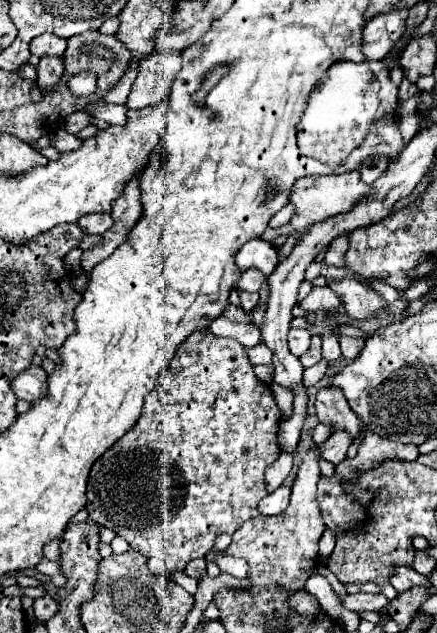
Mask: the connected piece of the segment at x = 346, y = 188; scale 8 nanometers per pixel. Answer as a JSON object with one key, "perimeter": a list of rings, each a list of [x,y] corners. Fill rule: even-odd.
{"perimeter":[[[350,171],[350,173],[342,173],[342,175],[316,175],[316,177],[298,179],[294,183],[292,195],[290,195],[290,201],[296,205],[296,215],[292,217],[290,223],[296,231],[306,229],[312,223],[318,223],[328,217],[350,211],[362,197],[368,197],[368,195],[370,195],[370,185],[366,185],[360,179],[358,171]]]}

